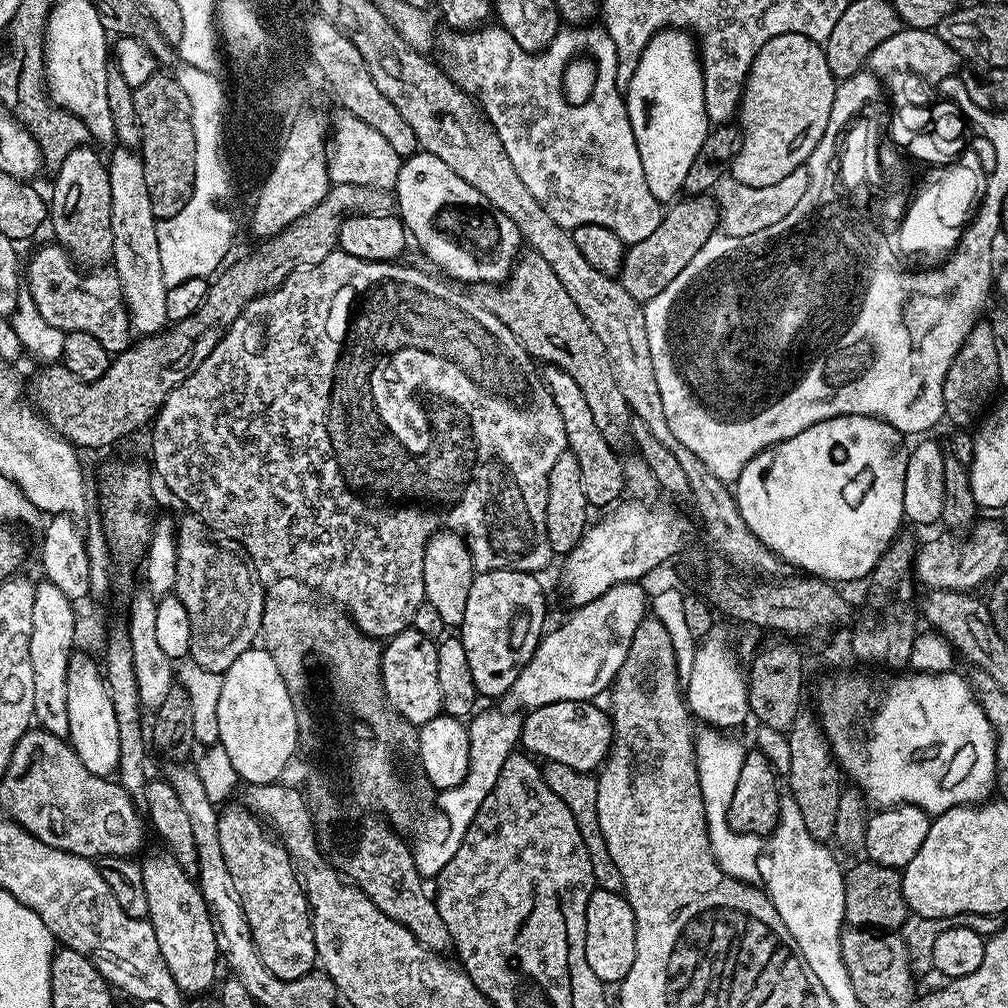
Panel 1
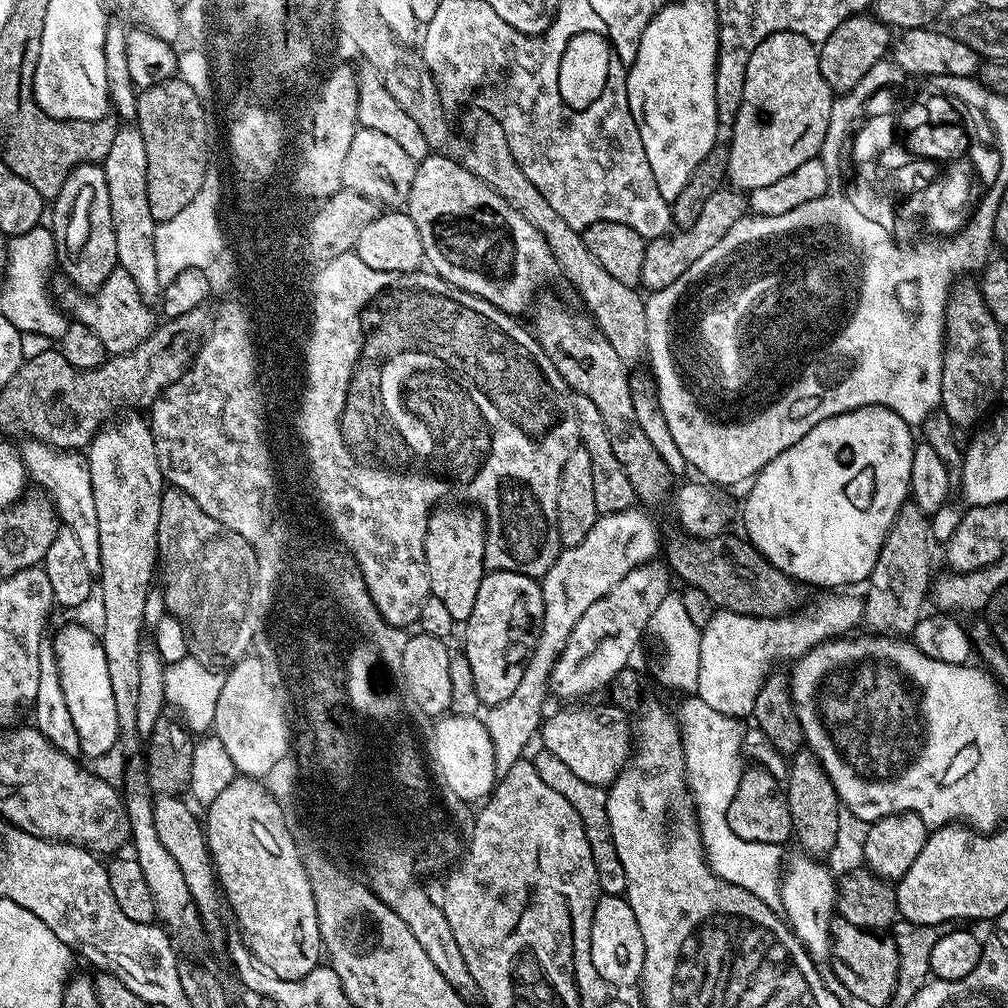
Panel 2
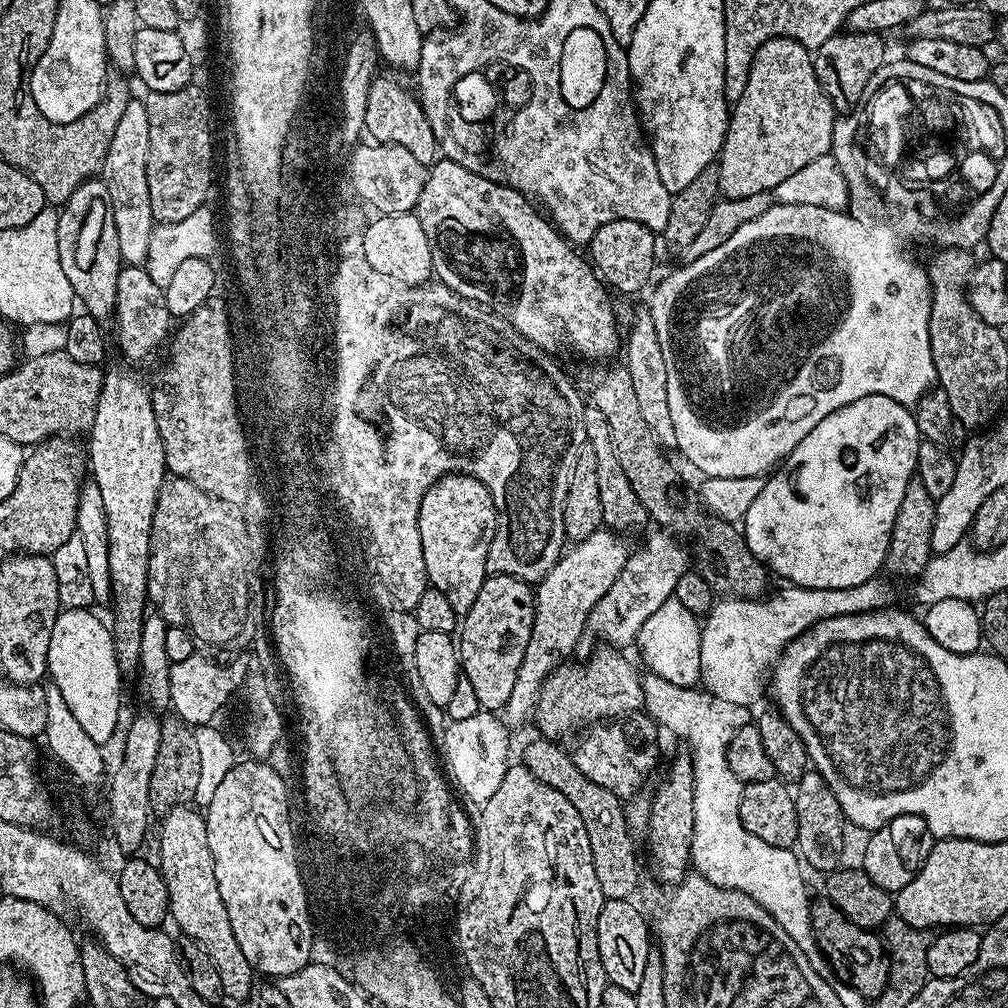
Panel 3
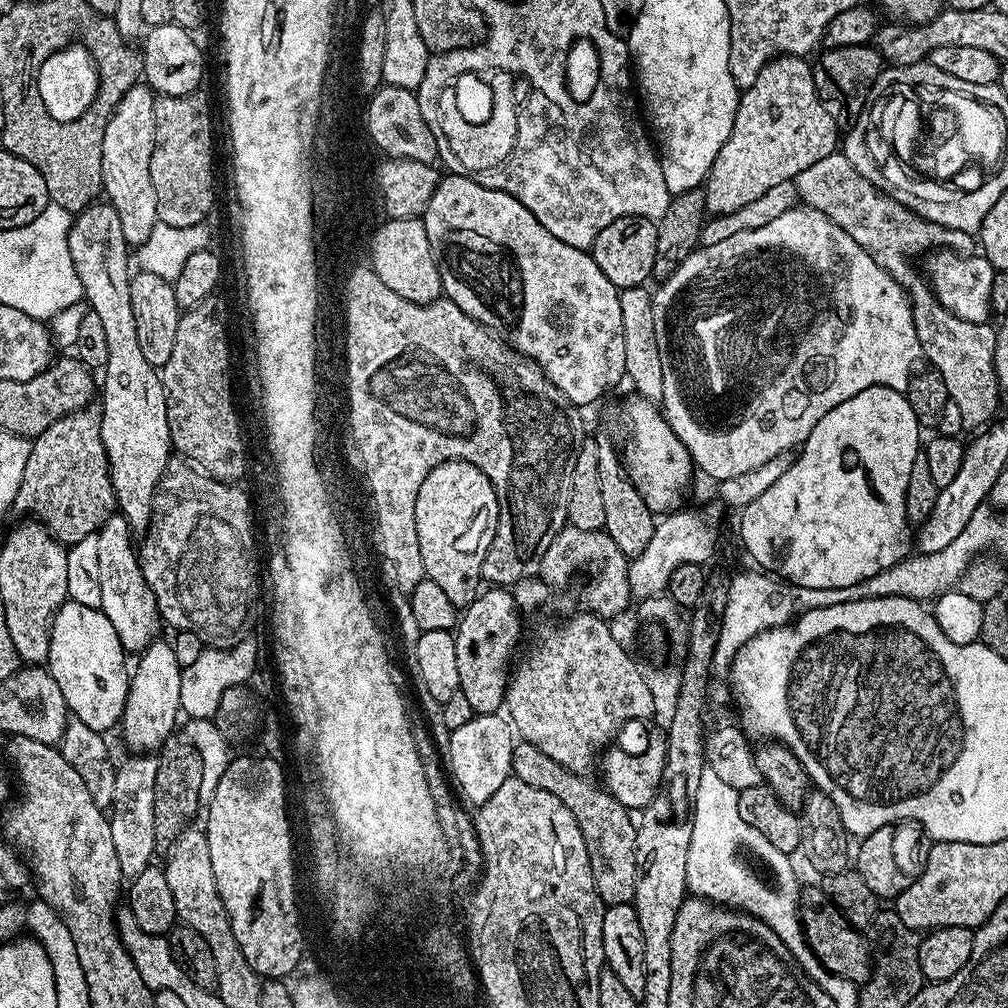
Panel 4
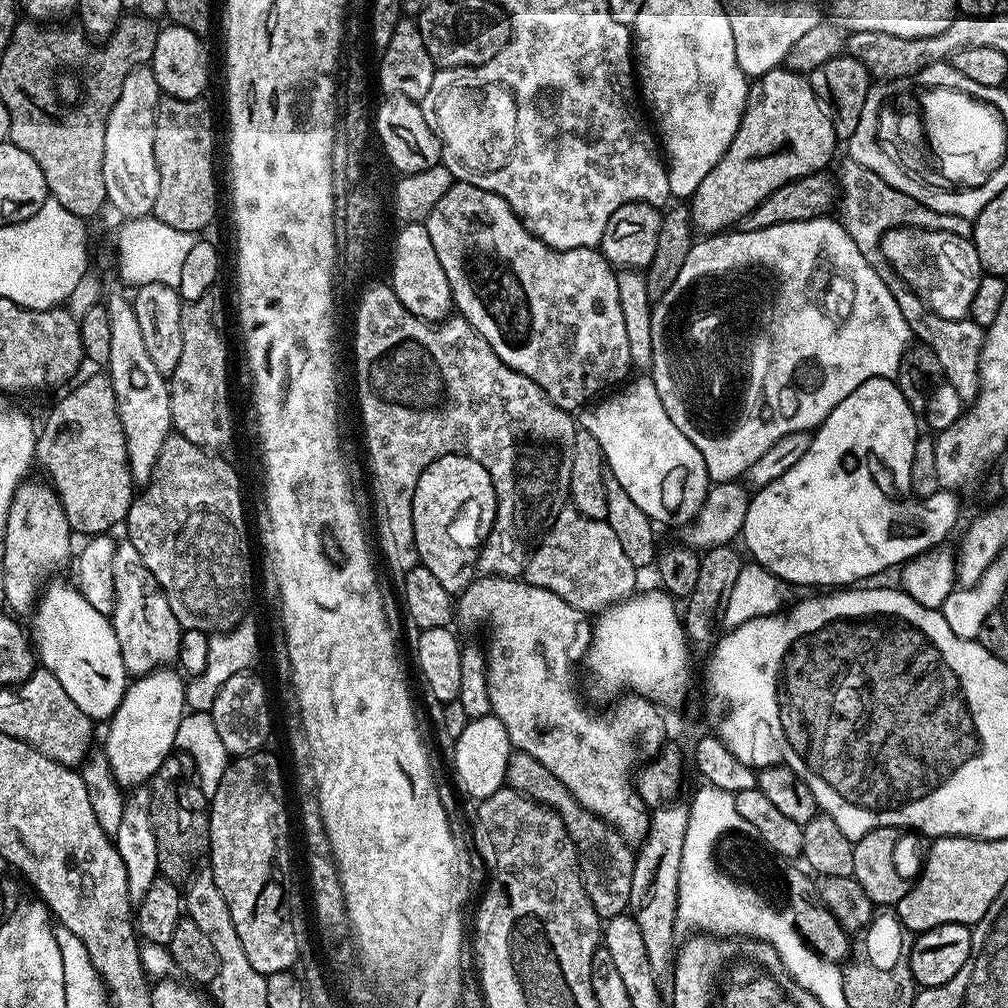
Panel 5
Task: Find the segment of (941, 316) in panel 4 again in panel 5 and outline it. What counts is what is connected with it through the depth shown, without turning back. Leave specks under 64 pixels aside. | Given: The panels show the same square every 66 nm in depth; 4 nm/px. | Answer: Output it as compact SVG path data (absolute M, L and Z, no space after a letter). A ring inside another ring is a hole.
M845 158L841 162L838 192L842 197L842 204L844 200L844 216L842 215L844 231L850 234L854 246L858 246L858 250L862 250L864 257L870 261L877 259L880 240L884 233L895 228L925 228L953 232L966 237L971 237L972 234L973 221L945 212L935 212L922 206L917 200L910 198L910 194L899 192L858 160ZM875 263L875 273L885 282L892 294L902 316L907 322L909 333L919 342L932 349L938 358L941 373L945 383L954 387L964 404L970 404L980 392L980 362L981 350L984 345L985 329L971 322L961 322L954 319L942 319L934 315L913 291L906 286L896 271L889 264Z

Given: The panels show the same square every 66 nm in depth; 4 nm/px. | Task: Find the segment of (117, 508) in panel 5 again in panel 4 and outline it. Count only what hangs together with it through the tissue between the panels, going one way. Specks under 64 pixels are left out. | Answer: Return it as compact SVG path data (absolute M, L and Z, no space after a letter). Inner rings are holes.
M81 410L58 418L31 441L32 449L15 498L15 511L29 512L29 517L38 518L65 546L98 533L116 508L108 455L102 446L99 423L90 413Z

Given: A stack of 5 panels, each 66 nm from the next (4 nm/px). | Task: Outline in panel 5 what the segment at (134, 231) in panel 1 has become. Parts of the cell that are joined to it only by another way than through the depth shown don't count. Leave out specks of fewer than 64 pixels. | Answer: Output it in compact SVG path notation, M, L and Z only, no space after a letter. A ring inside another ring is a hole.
M151 67L133 69L122 85L122 92L109 114L105 132L105 194L107 203L116 207L124 218L144 218L151 213L158 198L158 170L154 158L156 105L162 93Z

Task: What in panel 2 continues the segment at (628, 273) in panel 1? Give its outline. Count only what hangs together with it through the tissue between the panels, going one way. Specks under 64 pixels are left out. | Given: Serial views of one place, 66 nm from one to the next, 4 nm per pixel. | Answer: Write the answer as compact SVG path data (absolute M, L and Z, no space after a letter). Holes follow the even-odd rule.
M722 186L710 198L706 198L706 206L702 206L702 214L694 218L694 222L688 228L669 232L658 239L649 241L645 245L642 262L641 285L647 287L647 291L653 292L670 286L679 276L686 274L710 246L718 246L722 238L733 228L739 220L746 216L746 196L743 191L733 190L731 187Z

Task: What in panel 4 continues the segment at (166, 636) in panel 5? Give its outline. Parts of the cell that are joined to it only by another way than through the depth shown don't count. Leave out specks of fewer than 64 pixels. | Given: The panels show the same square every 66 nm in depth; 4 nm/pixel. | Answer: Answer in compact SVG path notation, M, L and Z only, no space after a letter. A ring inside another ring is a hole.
M113 512L104 520L104 525L97 533L98 542L98 564L99 564L99 582L101 583L102 602L100 610L110 619L110 624L114 627L119 636L120 644L127 653L140 654L157 637L158 626L160 627L159 612L157 610L157 600L154 598L153 591L149 584L145 582L145 576L142 574L139 555L132 544L130 538L132 531L128 526L123 515L119 512Z

